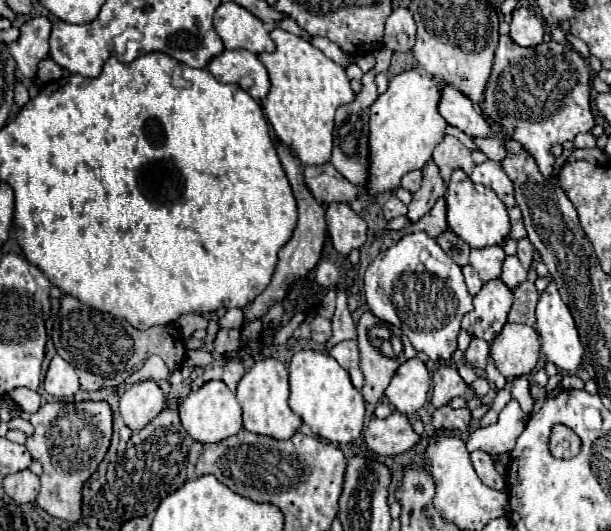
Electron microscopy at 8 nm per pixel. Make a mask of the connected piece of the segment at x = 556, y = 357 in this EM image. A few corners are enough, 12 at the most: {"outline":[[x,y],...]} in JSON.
{"outline":[[554,281],[540,293],[536,329],[546,359],[574,373],[582,361],[570,309]]}

